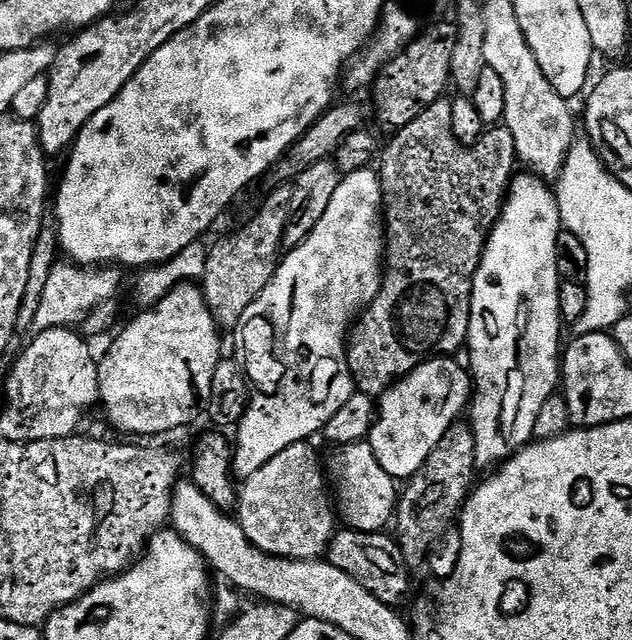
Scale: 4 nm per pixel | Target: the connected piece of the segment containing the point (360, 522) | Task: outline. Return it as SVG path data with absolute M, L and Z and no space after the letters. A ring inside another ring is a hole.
M367 442L340 445L333 469L327 476L335 493L335 508L345 521L344 527L354 528L356 532L379 532L390 527L397 511L399 484L379 466L379 458ZM337 491L337 496L336 492ZM388 526L388 527L387 527Z

